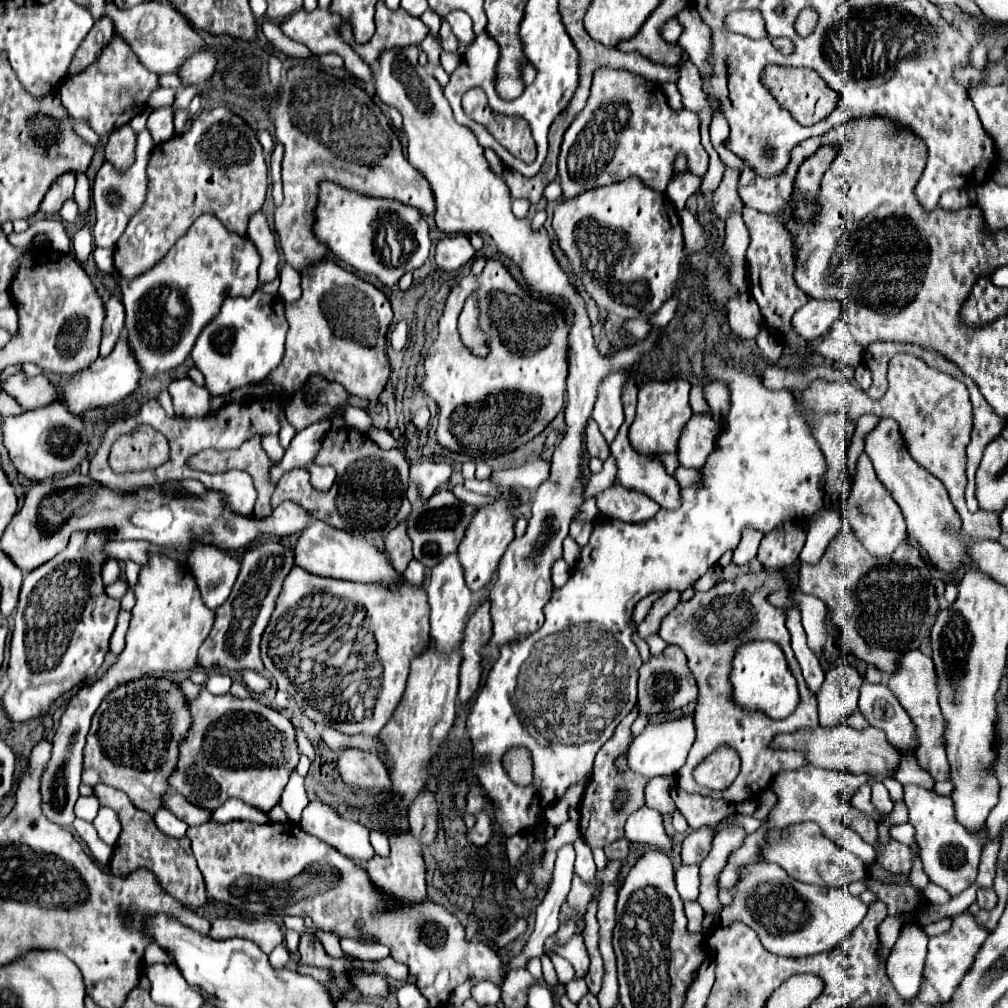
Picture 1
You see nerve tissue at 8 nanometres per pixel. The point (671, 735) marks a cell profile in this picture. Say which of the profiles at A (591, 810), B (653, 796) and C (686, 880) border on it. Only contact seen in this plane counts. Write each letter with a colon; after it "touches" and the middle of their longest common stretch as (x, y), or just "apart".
A: touches (638, 773)
B: touches (661, 775)
C: apart

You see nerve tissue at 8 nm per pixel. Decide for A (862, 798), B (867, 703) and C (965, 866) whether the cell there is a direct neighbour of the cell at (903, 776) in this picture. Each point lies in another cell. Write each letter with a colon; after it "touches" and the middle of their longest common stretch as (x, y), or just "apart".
A: apart
B: touches (906, 751)
C: touches (919, 786)

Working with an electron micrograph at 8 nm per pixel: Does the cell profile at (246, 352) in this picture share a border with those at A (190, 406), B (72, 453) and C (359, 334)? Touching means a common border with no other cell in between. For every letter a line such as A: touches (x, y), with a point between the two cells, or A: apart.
A: touches (208, 390)
B: apart
C: touches (285, 342)

